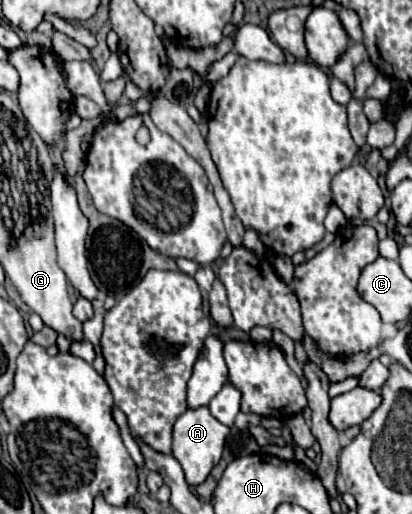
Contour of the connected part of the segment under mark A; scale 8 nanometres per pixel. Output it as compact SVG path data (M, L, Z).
M200 407L200 409L188 409L174 425L174 443L172 443L172 455L176 457L176 461L182 465L184 475L186 475L186 483L190 487L196 487L200 483L206 481L206 477L210 475L212 467L218 465L220 457L222 457L222 447L224 447L224 439L228 435L228 427L218 423L218 419L214 419L208 411L208 407Z

